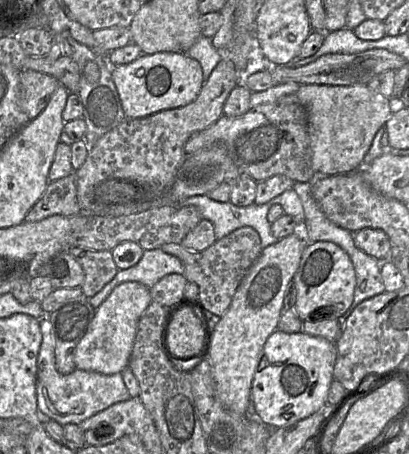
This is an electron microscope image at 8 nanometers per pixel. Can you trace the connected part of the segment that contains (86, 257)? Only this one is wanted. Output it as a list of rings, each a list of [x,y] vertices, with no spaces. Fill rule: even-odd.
[[[71,247],[68,251],[81,265],[85,280],[81,286],[83,294],[91,298],[100,292],[118,273],[112,252]]]

